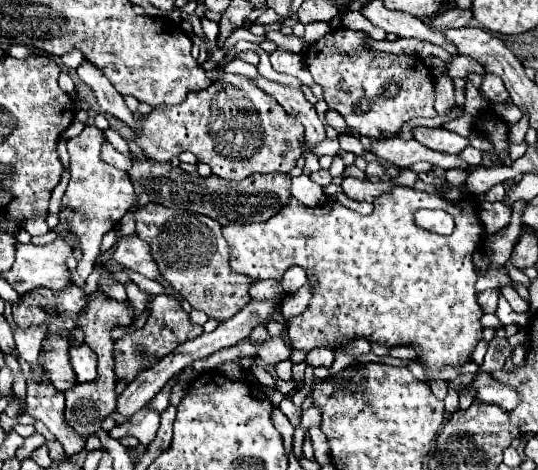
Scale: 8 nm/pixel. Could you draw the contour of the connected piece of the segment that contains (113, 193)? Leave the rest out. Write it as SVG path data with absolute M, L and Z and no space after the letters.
M85 124L83 132L67 142L71 180L61 198L59 226L55 230L57 232L73 232L79 236L83 260L79 260L79 264L77 264L77 274L83 280L93 270L95 258L99 256L99 246L101 246L103 234L113 230L119 224L119 220L129 210L129 206L133 204L133 198L135 198L135 190L133 190L133 184L131 184L127 172L121 172L101 160L103 144L107 144L107 138L93 124Z

